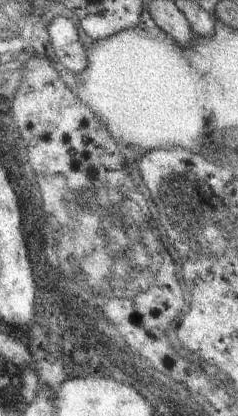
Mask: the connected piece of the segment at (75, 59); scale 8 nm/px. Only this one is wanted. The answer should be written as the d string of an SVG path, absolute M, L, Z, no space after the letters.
M56 17L48 27L48 33L52 39L54 51L66 69L70 69L72 73L80 73L88 67L88 59L78 39L78 31L68 17Z

